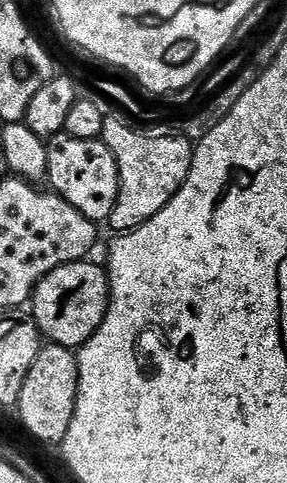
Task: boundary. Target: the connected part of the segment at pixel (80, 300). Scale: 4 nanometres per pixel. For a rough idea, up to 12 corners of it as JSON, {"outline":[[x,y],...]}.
{"outline":[[93,260],[54,268],[30,317],[49,343],[79,348],[108,311]]}

